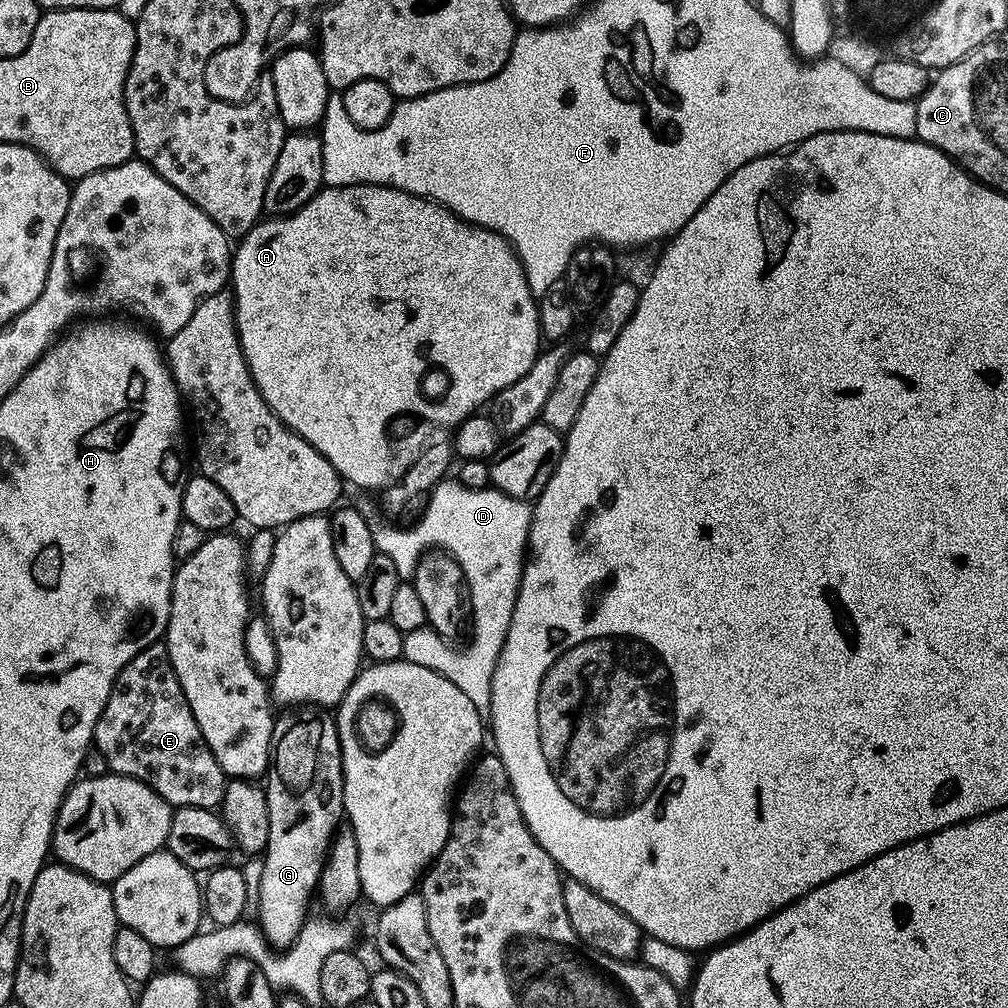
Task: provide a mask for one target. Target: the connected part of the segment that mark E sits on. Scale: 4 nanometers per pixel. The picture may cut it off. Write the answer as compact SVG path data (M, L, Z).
M157 642L146 646L146 650L142 650L138 654L134 654L134 658L130 658L130 662L126 662L126 666L118 674L118 678L114 682L114 686L110 690L110 698L106 702L106 706L102 710L102 714L96 723L96 729L92 735L95 751L100 751L100 756L109 764L111 771L118 776L129 776L135 780L141 780L146 786L150 786L162 797L167 804L172 805L173 809L185 808L186 806L198 806L199 808L219 809L224 803L224 785L226 777L222 766L218 766L218 758L214 758L214 754L210 750L210 746L206 746L206 738L202 738L202 730L198 730L198 722L194 722L194 714L190 710L190 706L186 702L186 698L182 694L182 686L178 682L178 678L174 674L174 670L168 661L168 647L162 642Z

